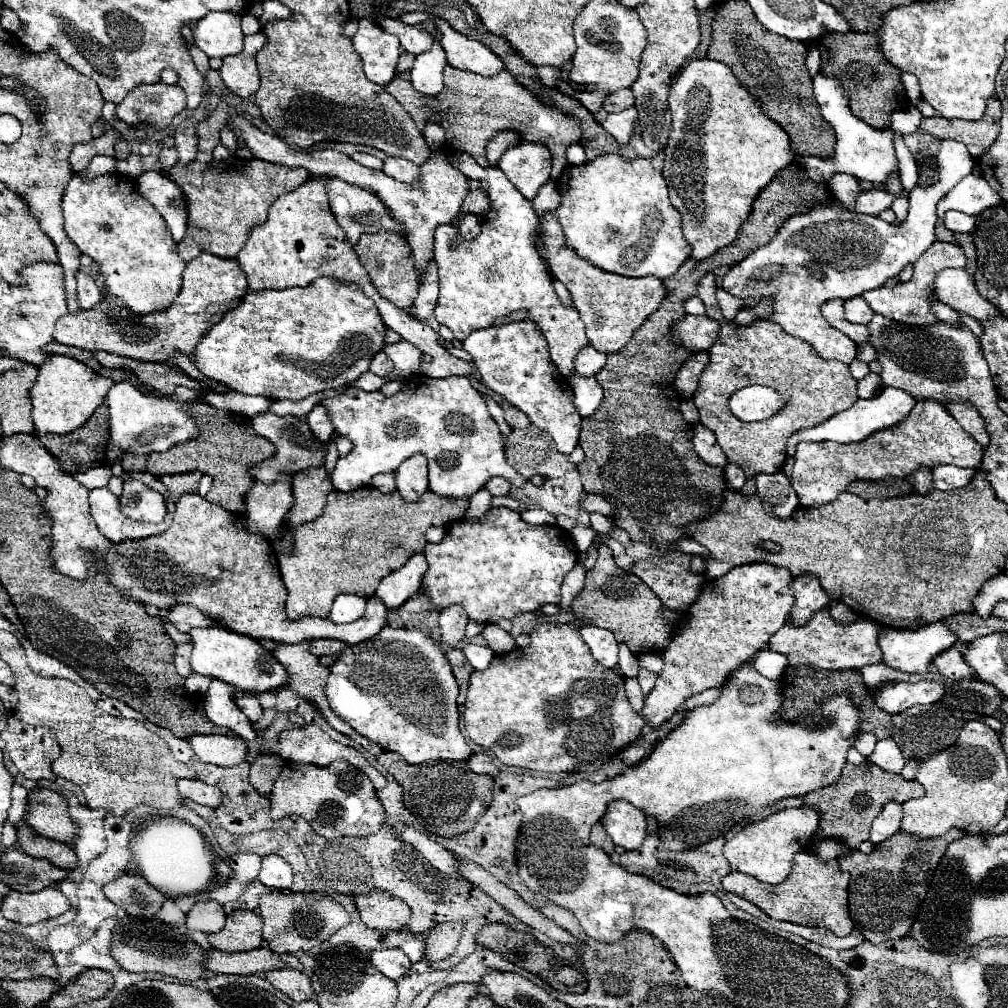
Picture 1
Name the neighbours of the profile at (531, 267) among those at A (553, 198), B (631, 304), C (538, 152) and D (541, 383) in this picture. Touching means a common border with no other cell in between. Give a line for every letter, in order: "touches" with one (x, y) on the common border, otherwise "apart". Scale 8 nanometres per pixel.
A: touches (534, 208)
B: touches (538, 251)
C: touches (516, 187)
D: touches (549, 348)

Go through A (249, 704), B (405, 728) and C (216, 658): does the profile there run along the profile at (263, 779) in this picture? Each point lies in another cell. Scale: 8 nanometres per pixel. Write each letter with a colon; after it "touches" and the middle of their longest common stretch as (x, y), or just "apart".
A: apart
B: apart
C: apart

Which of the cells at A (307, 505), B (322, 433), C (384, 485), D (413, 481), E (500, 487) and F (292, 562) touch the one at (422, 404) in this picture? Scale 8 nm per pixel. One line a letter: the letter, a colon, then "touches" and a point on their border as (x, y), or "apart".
A: touches (331, 482)
B: touches (329, 416)
C: touches (378, 474)
D: touches (427, 465)
E: touches (491, 478)
F: touches (449, 495)

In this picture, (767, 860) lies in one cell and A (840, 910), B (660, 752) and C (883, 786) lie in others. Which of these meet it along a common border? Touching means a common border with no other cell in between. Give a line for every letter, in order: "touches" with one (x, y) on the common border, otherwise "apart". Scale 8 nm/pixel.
A: touches (779, 882)
B: touches (737, 832)
C: touches (819, 820)

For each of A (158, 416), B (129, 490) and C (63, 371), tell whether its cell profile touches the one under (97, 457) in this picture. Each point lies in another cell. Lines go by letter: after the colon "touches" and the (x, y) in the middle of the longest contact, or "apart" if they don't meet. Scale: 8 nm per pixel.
A: touches (108, 432)
B: apart
C: touches (75, 428)

